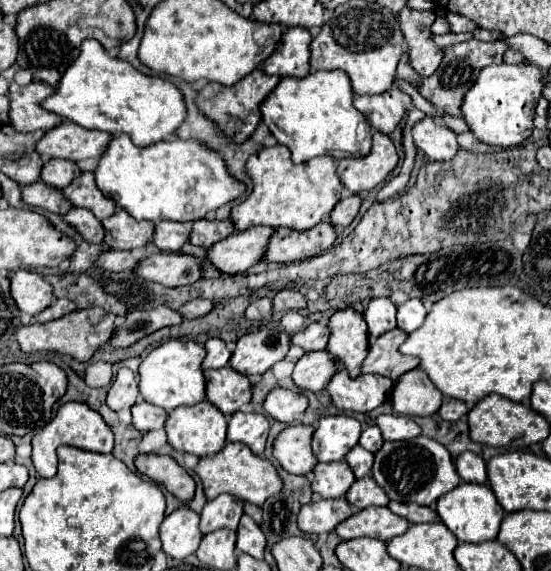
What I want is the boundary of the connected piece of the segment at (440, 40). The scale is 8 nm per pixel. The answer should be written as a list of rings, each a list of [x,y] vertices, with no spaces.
[[[445,33],[445,35],[433,35],[433,41],[439,47],[449,47],[453,43],[461,43],[461,41],[469,41],[473,35],[471,33]]]

